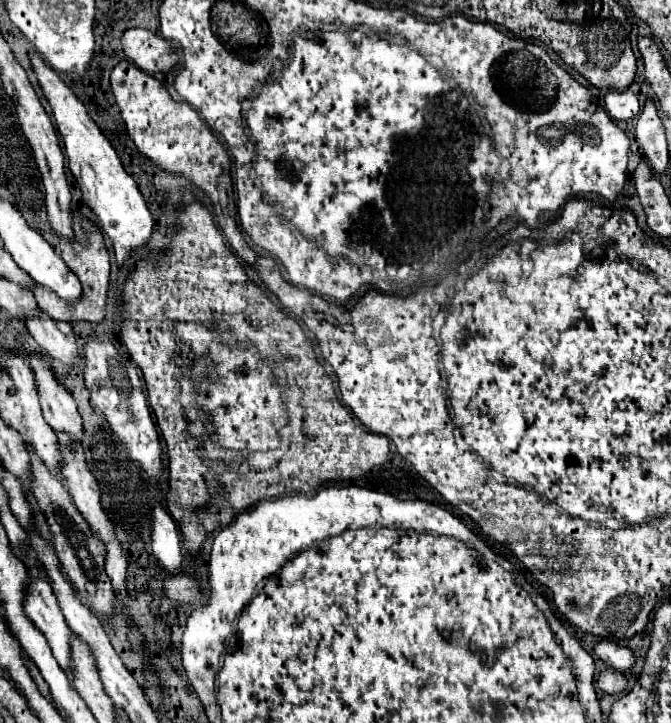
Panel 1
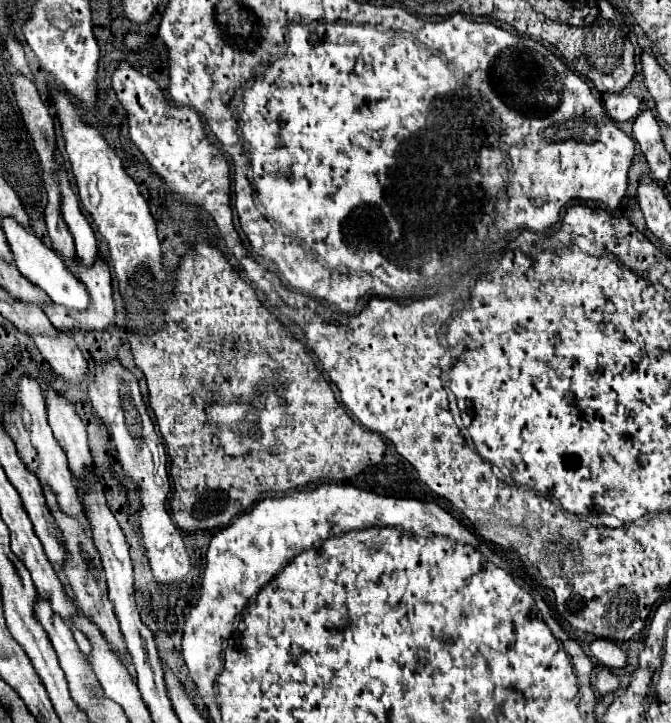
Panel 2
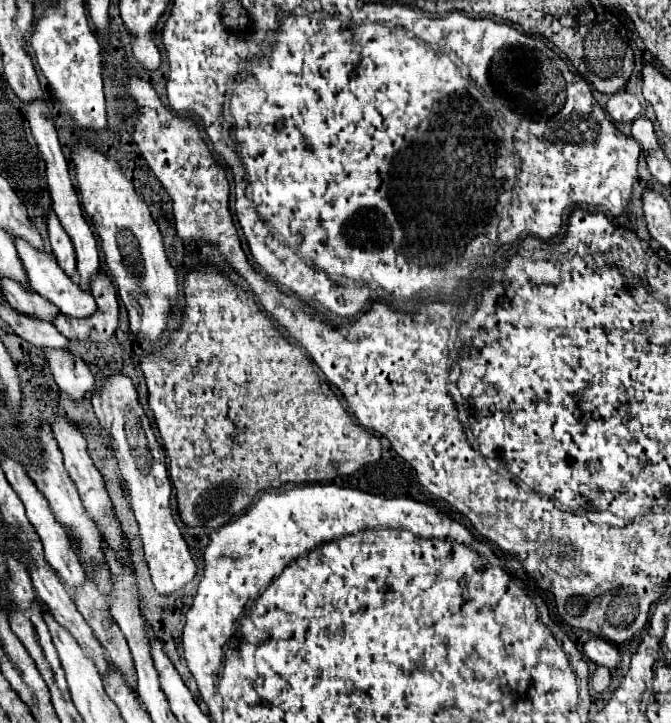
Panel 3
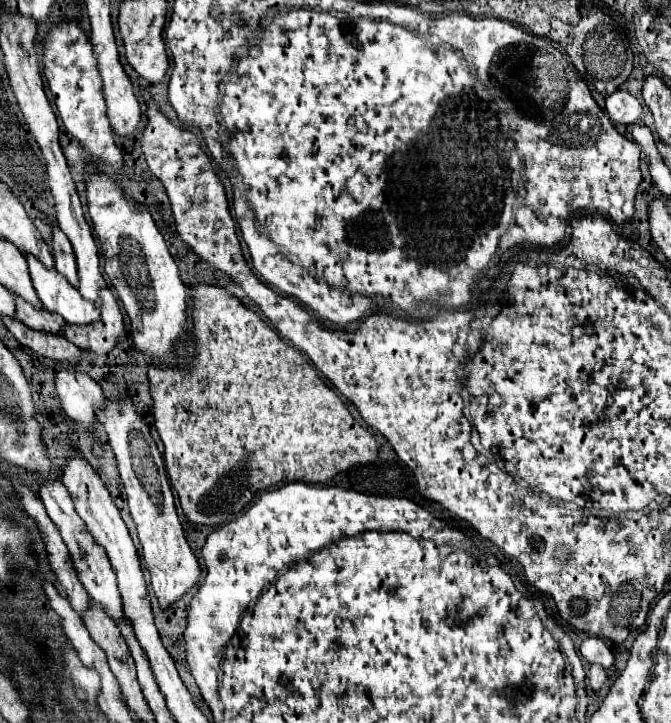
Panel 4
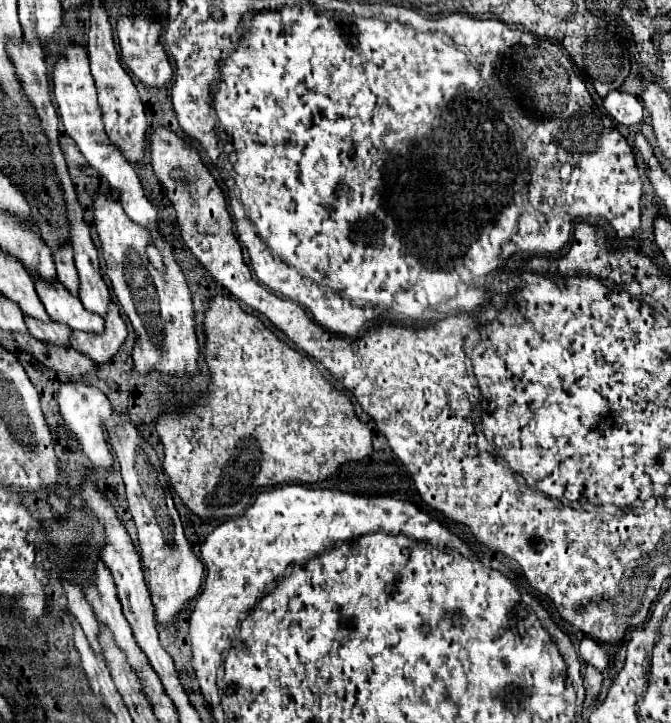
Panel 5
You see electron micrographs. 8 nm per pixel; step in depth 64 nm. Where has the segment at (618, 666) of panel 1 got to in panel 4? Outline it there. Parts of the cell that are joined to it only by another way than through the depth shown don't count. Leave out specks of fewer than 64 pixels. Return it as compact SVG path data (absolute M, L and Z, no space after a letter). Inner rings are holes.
M588 636L582 642L580 654L584 656L586 662L600 664L602 668L610 668L614 664L614 652L612 652L612 648L602 638L596 638L596 636Z

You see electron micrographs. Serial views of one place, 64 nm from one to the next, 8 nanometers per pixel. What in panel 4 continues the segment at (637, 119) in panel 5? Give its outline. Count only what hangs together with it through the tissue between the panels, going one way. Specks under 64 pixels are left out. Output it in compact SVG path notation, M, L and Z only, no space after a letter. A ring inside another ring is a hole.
M618 90L606 96L606 112L612 122L636 124L642 118L642 104L626 90Z

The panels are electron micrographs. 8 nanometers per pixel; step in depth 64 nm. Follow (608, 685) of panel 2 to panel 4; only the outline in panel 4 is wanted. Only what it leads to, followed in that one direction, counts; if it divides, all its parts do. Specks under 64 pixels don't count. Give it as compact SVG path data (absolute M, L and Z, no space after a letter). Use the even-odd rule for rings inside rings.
M592 666L590 668L590 688L594 690L594 692L598 692L602 686L604 686L604 682L606 682L606 670L602 668L602 666Z

